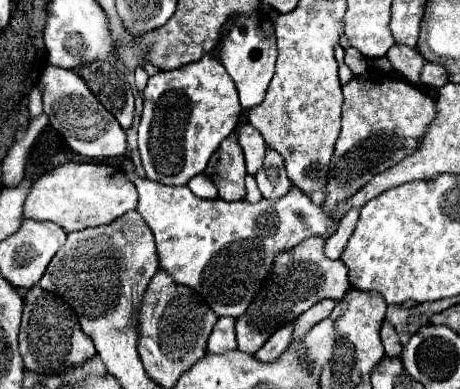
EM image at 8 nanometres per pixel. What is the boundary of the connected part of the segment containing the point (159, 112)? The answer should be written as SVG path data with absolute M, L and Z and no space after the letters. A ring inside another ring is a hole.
M205 55L197 63L187 63L175 71L159 71L149 77L149 83L143 91L143 113L139 123L139 155L147 177L165 185L185 185L191 177L203 173L219 143L233 133L241 111L243 107L239 105L233 79L221 61L211 55Z

